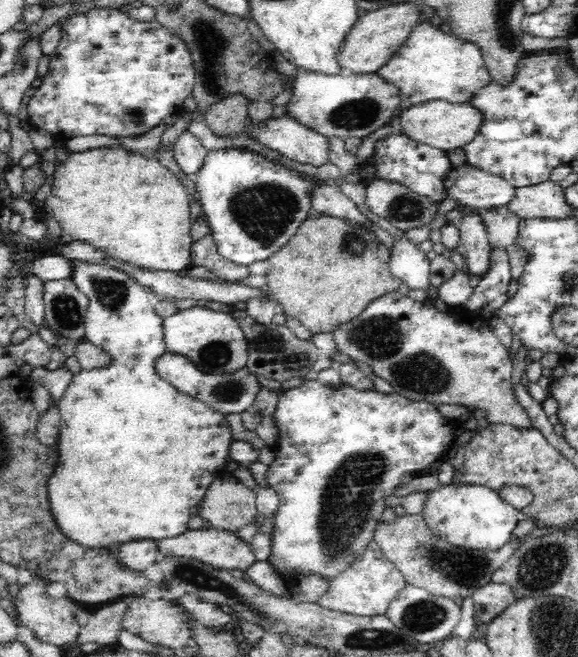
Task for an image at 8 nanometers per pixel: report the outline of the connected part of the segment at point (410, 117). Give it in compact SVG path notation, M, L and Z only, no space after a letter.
M434 100L422 102L422 104L416 104L416 106L400 111L396 120L398 126L402 127L402 133L412 140L449 151L463 147L474 138L482 124L482 113L468 102Z

